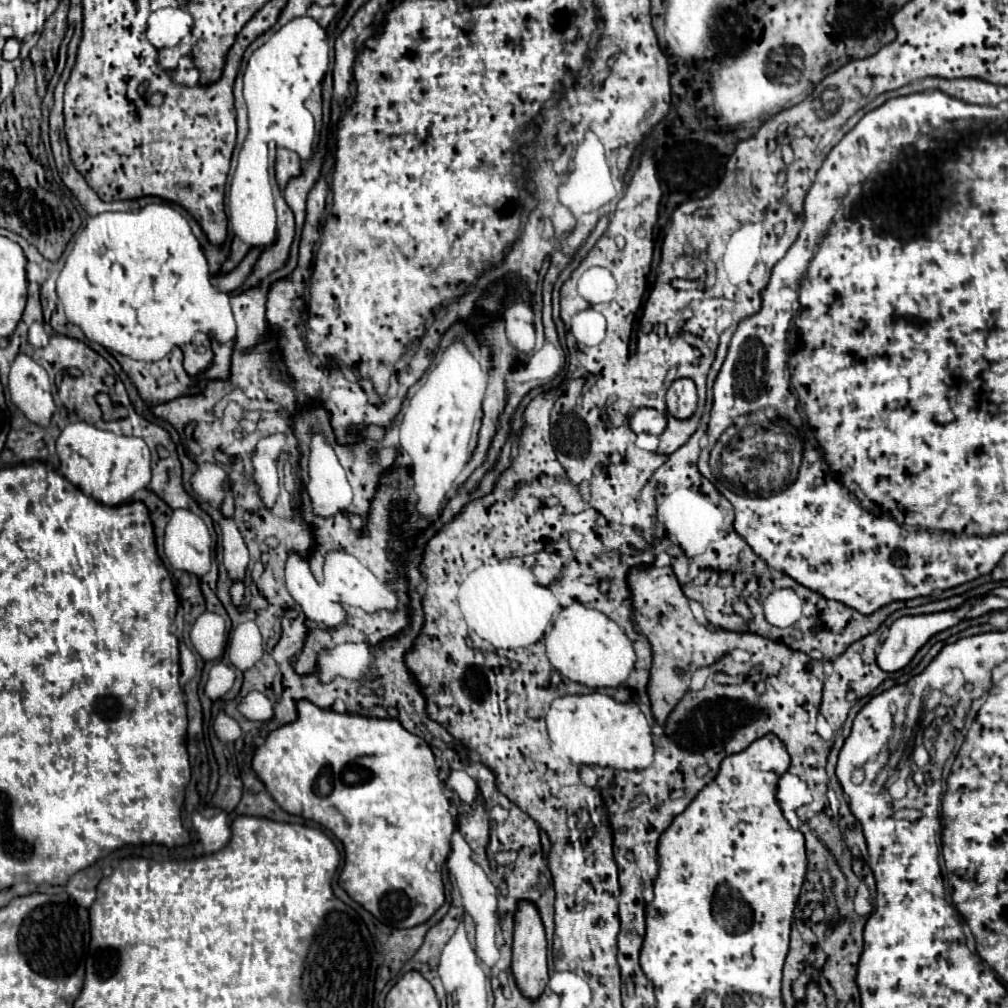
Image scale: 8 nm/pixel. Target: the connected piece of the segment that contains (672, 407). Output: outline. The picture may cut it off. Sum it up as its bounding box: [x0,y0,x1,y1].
[667,379,697,419]

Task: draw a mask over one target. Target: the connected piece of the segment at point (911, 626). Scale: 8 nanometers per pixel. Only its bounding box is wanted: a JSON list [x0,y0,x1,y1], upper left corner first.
[877,609,961,673]

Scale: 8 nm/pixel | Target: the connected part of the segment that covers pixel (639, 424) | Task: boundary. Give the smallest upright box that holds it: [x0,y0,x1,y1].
[629,409,667,435]

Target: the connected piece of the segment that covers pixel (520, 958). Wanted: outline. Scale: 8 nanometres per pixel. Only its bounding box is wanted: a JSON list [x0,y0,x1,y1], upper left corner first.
[511,903,549,1001]

